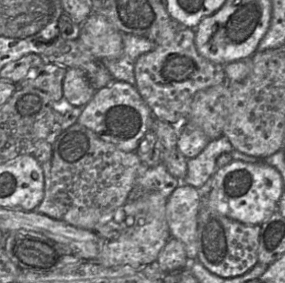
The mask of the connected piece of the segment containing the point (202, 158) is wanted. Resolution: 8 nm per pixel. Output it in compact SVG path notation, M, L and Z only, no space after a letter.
M223 135L211 140L198 156L188 159L187 174L181 183L201 189L217 170L217 158L223 153L230 154L232 150L232 144Z

